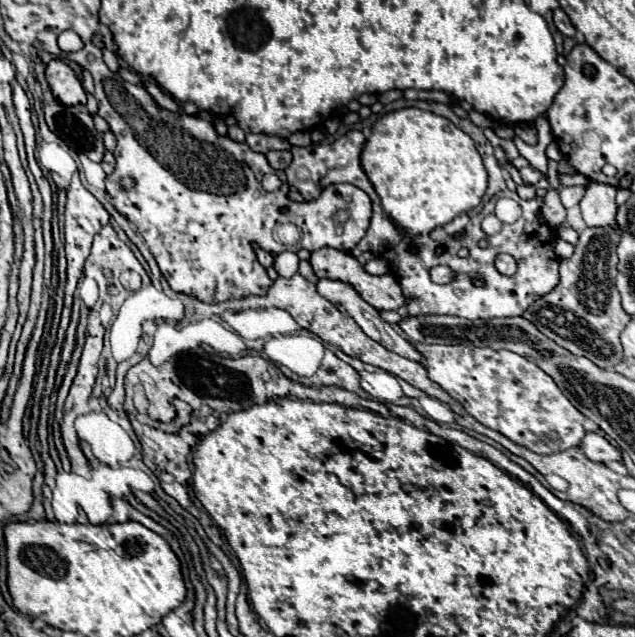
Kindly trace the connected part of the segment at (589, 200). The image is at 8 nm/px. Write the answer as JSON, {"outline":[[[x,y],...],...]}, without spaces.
{"outline":[[[591,181],[587,187],[585,197],[581,199],[581,215],[587,227],[605,227],[613,225],[617,203],[615,203],[617,189],[613,185],[595,183]]]}

